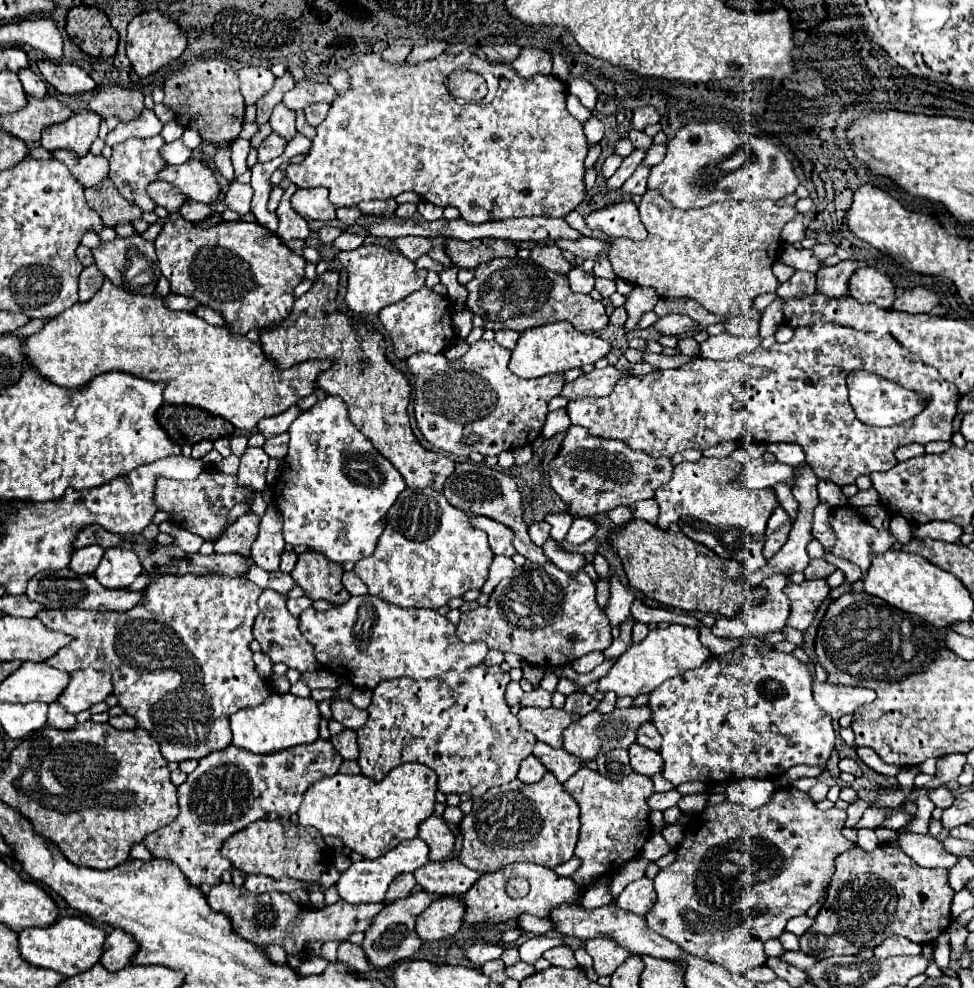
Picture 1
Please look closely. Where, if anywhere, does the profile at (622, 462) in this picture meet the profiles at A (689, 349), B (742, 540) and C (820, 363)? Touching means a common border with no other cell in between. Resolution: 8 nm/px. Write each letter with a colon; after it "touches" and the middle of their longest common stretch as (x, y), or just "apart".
A: apart
B: touches (664, 482)
C: touches (622, 441)

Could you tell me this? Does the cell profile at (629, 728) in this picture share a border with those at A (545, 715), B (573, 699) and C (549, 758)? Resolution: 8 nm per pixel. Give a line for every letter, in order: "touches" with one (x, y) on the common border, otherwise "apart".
A: touches (565, 729)
B: touches (587, 713)
C: touches (573, 754)

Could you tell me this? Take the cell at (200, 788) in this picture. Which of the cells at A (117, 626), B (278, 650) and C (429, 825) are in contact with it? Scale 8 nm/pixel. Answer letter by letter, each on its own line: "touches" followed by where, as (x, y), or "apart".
A: touches (213, 751)
B: apart
C: apart

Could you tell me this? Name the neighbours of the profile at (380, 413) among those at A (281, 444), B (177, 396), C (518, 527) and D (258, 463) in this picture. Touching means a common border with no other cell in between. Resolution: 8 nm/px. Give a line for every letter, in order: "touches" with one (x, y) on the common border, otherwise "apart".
A: apart
B: touches (297, 363)
C: touches (448, 476)
D: apart

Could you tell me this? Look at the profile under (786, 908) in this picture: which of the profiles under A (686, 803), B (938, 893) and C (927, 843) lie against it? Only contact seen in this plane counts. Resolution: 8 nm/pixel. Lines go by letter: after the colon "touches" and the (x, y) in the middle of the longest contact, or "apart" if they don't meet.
A: touches (698, 811)
B: touches (834, 863)
C: apart

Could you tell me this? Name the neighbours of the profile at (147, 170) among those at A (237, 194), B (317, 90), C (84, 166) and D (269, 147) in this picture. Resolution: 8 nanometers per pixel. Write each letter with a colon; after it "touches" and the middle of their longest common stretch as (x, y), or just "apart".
A: apart
B: apart
C: touches (108, 168)
D: apart

